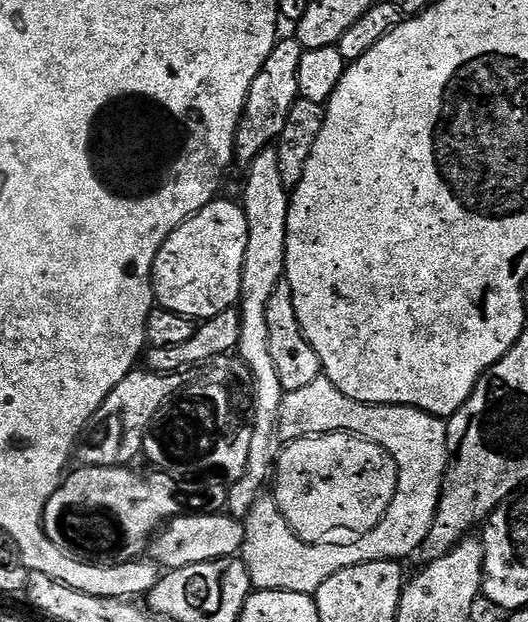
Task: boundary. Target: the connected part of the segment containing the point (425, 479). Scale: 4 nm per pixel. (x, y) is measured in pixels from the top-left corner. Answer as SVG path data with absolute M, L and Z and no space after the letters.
M319 377L312 380L305 388L288 390L281 400L279 409L279 426L277 438L280 443L295 442L298 438L321 436L322 434L357 434L365 435L373 440L373 444L382 444L385 452L389 452L395 461L397 472L397 496L394 505L389 507L389 512L368 534L360 534L359 541L355 544L333 548L331 546L315 546L305 544L289 528L285 516L279 511L279 505L274 497L260 496L248 511L243 527L245 540L241 557L245 568L251 577L251 584L255 590L280 590L281 592L301 592L314 596L317 588L329 580L329 576L337 576L345 568L353 568L357 564L370 562L389 562L404 560L416 553L427 539L429 528L435 522L435 513L439 507L439 493L443 487L443 473L447 467L447 422L441 418L434 418L412 406L374 406L361 404L357 400L349 400L333 384L333 380Z

